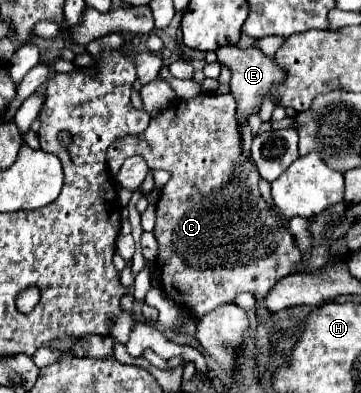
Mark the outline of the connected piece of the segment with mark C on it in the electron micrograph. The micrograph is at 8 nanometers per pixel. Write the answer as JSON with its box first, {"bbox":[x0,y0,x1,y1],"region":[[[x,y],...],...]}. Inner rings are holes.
{"bbox":[107,94,301,322],"region":[[[201,94],[193,100],[177,100],[171,110],[151,118],[149,128],[137,136],[117,138],[107,150],[107,166],[117,176],[121,164],[129,156],[143,156],[151,168],[171,172],[171,180],[157,200],[155,238],[159,244],[157,268],[161,290],[197,322],[209,310],[231,302],[239,292],[251,292],[255,298],[267,292],[287,274],[297,272],[301,252],[293,234],[283,226],[279,210],[271,210],[257,190],[259,174],[241,152],[241,136],[235,126],[235,98],[225,94]]]}

